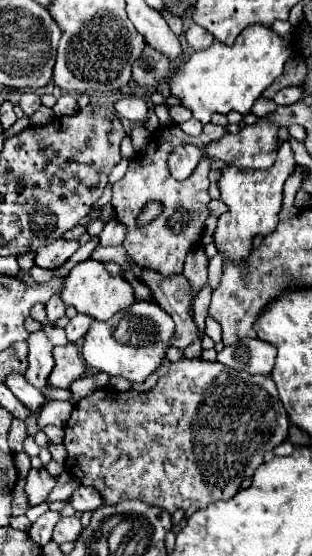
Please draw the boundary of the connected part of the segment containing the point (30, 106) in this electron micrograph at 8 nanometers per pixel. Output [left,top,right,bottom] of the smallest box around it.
[20,92,42,118]

